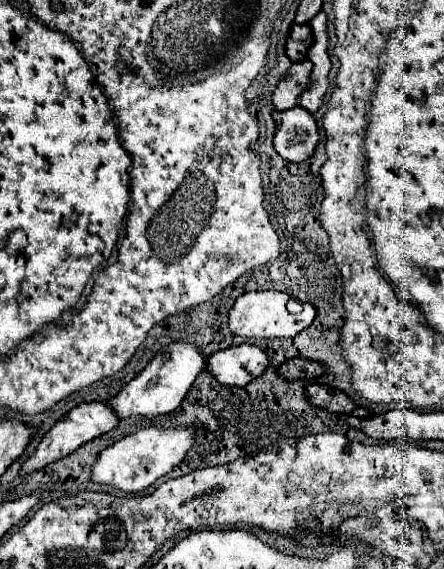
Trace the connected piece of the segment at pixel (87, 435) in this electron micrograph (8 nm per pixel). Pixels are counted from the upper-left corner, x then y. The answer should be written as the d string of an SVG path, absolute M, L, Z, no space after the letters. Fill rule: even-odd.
M94 401L94 403L82 403L82 405L74 407L64 419L60 419L60 421L42 437L42 441L38 443L34 455L28 457L26 463L22 465L20 475L28 475L28 473L32 473L32 471L44 469L46 465L50 465L50 463L58 461L58 459L70 455L72 451L76 451L80 445L84 445L84 443L88 443L88 441L92 441L92 439L96 439L96 437L100 437L100 435L112 431L116 425L118 425L118 417L114 415L114 411L112 411L106 403Z

